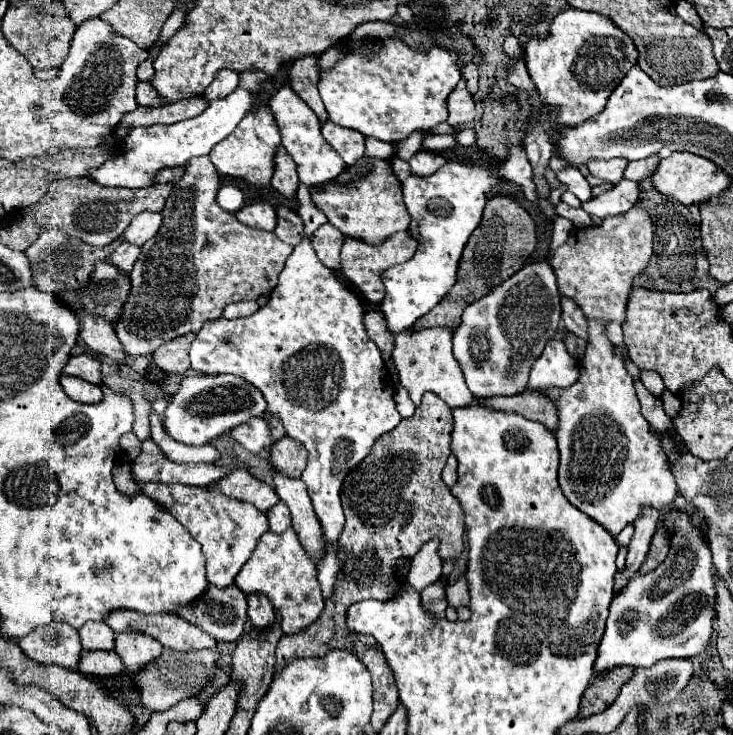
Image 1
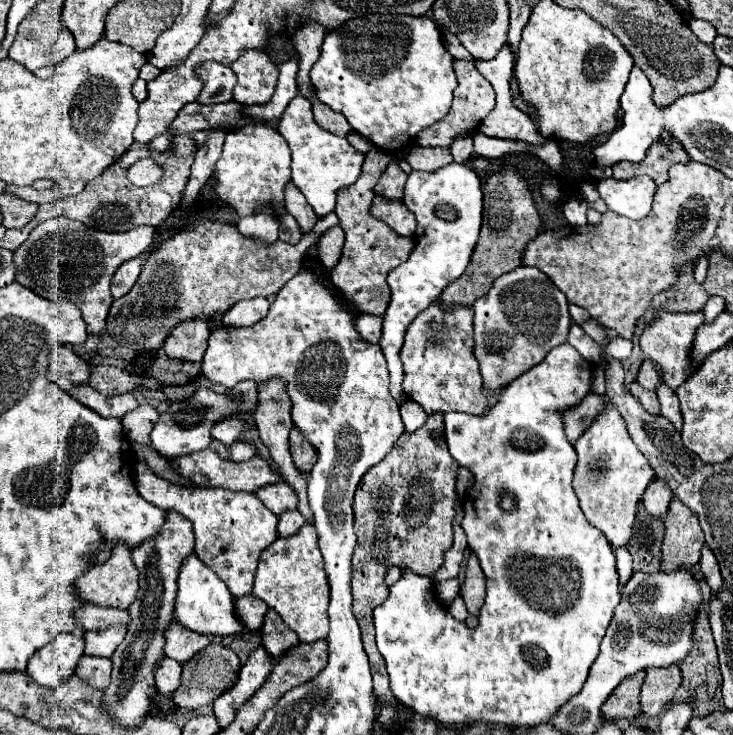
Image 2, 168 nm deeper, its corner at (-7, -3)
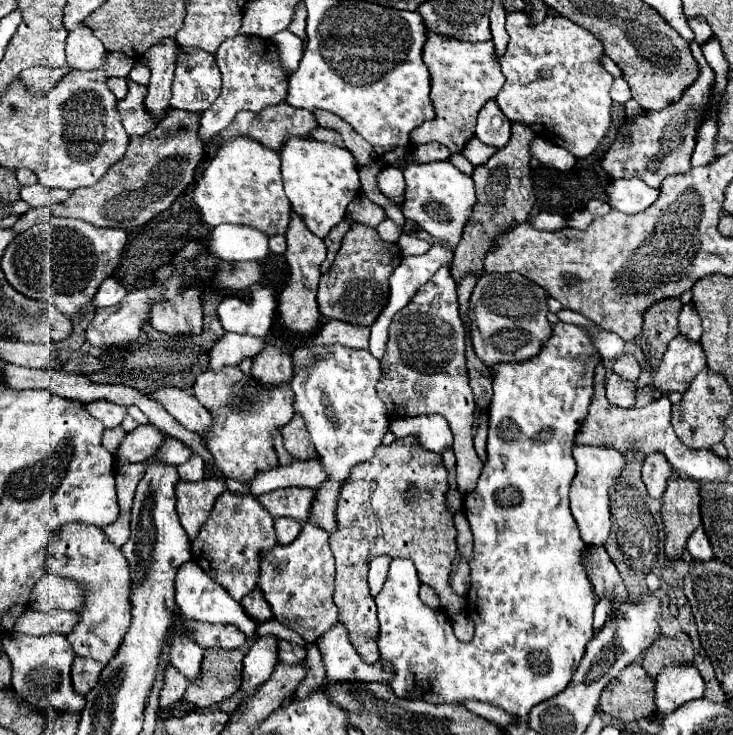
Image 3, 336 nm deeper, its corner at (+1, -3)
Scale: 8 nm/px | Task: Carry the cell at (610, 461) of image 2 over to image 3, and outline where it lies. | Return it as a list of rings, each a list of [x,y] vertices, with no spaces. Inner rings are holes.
[[[576,446],[574,460],[578,464],[578,474],[570,486],[570,510],[580,530],[580,538],[586,544],[604,544],[610,534],[610,486],[614,484],[614,476],[610,472],[622,472],[626,456],[614,448],[598,448],[598,446]]]

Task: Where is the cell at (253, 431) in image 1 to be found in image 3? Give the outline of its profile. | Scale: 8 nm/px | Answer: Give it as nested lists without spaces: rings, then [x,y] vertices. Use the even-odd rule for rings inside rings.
[[[158,388],[146,396],[162,404],[170,416],[174,416],[184,428],[192,432],[200,434],[212,424],[210,412],[202,408],[198,400],[194,400],[194,396],[186,394],[186,390],[182,388]]]

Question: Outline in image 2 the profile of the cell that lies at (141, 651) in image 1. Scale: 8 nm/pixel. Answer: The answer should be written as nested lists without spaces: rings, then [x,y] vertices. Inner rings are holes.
[[[164,656],[164,660],[160,660],[160,664],[156,664],[156,688],[160,694],[172,694],[178,686],[180,686],[180,672],[182,666]]]

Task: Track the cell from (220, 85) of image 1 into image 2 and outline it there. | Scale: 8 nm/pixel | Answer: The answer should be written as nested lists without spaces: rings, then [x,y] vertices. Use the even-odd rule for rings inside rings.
[[[206,62],[198,68],[198,76],[204,80],[204,88],[198,96],[200,104],[230,102],[236,86],[236,74],[218,62]]]

